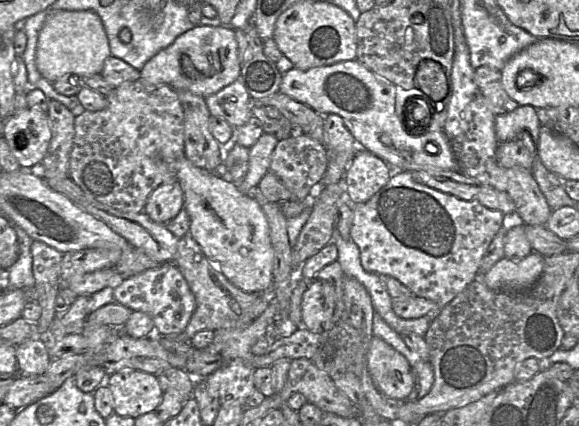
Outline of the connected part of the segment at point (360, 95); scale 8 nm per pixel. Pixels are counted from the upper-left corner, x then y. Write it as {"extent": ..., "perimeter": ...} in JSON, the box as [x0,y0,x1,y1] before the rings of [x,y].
{"extent":[280,59,459,172],"perimeter":[[[355,59],[355,60],[349,60],[349,61],[342,61],[342,62],[338,62],[338,63],[336,63],[336,64],[333,64],[333,65],[329,65],[329,66],[321,66],[321,67],[315,67],[315,68],[312,68],[312,69],[308,69],[308,70],[300,70],[300,69],[297,69],[297,68],[292,68],[292,69],[291,69],[291,70],[289,70],[289,71],[288,71],[288,72],[287,72],[287,73],[285,73],[285,74],[283,74],[283,76],[282,76],[282,81],[281,81],[281,85],[280,85],[280,93],[282,93],[282,94],[285,94],[285,95],[287,95],[287,96],[289,96],[289,97],[291,97],[291,98],[292,98],[292,99],[294,99],[294,100],[296,100],[296,101],[298,101],[298,102],[301,102],[301,103],[303,103],[303,104],[305,104],[305,105],[307,105],[307,106],[309,106],[309,107],[310,107],[310,108],[311,108],[311,109],[313,109],[313,110],[314,110],[314,111],[316,111],[316,112],[317,112],[317,113],[319,113],[319,114],[321,114],[321,115],[323,115],[323,116],[326,116],[326,115],[328,115],[328,114],[337,114],[337,115],[339,115],[339,116],[341,116],[341,117],[342,117],[342,118],[343,118],[343,120],[344,120],[344,123],[345,123],[345,125],[346,125],[346,127],[347,127],[347,129],[348,129],[348,130],[349,130],[349,131],[350,131],[350,132],[351,132],[351,134],[352,134],[352,135],[353,135],[353,137],[354,137],[354,138],[355,138],[355,140],[356,140],[356,141],[357,141],[357,142],[358,142],[358,145],[359,145],[359,146],[360,146],[360,148],[361,148],[361,149],[366,149],[366,150],[368,150],[368,151],[370,151],[370,152],[371,152],[371,153],[373,153],[373,154],[374,154],[374,155],[376,155],[376,156],[377,156],[377,157],[379,157],[379,158],[381,158],[381,159],[382,159],[382,160],[384,160],[384,161],[385,161],[385,162],[386,162],[386,163],[387,163],[387,164],[388,164],[388,165],[389,165],[389,166],[390,166],[390,167],[391,167],[391,168],[392,168],[392,170],[393,170],[393,171],[395,171],[395,172],[403,172],[403,171],[421,171],[421,170],[425,170],[425,171],[433,171],[433,170],[444,170],[444,171],[459,171],[459,166],[458,166],[458,162],[457,162],[457,159],[456,159],[456,157],[455,157],[455,155],[454,155],[454,153],[453,153],[453,150],[452,150],[452,148],[451,148],[451,145],[450,145],[450,143],[449,143],[449,140],[448,140],[448,138],[447,138],[447,136],[446,136],[446,134],[445,134],[445,133],[444,133],[444,131],[435,131],[435,132],[434,132],[434,131],[432,131],[432,132],[425,132],[425,133],[423,133],[423,132],[422,132],[422,131],[421,131],[421,130],[420,130],[420,123],[419,123],[419,122],[416,122],[416,119],[417,119],[417,118],[418,118],[418,116],[413,116],[413,114],[412,114],[412,113],[411,113],[411,110],[413,110],[413,109],[415,109],[415,110],[416,110],[416,111],[417,111],[417,112],[420,112],[420,110],[417,110],[417,109],[416,109],[416,105],[415,105],[415,104],[416,104],[416,103],[413,103],[413,100],[412,100],[412,101],[411,101],[411,103],[410,103],[410,110],[409,110],[409,108],[408,108],[408,112],[409,112],[409,114],[410,114],[410,118],[411,118],[411,119],[412,119],[412,121],[413,121],[413,122],[414,122],[414,124],[415,124],[415,125],[416,125],[416,127],[414,127],[414,126],[413,126],[413,128],[414,128],[414,129],[416,129],[416,131],[414,131],[414,130],[411,130],[411,129],[410,129],[410,127],[408,127],[408,126],[407,126],[407,120],[409,120],[409,115],[408,115],[408,112],[407,112],[407,108],[406,108],[406,118],[405,118],[405,117],[404,117],[404,112],[405,112],[405,105],[406,105],[406,101],[407,101],[407,98],[408,98],[408,97],[410,97],[410,96],[415,96],[415,95],[417,95],[417,96],[421,96],[421,98],[422,98],[422,99],[423,99],[423,100],[424,100],[424,98],[425,98],[425,95],[426,95],[426,94],[425,94],[425,93],[423,93],[423,92],[422,92],[422,91],[421,91],[421,90],[420,90],[420,89],[419,89],[419,88],[418,88],[418,87],[417,87],[417,88],[416,88],[416,87],[414,87],[414,88],[413,88],[413,89],[410,89],[410,90],[404,90],[404,89],[402,89],[402,88],[401,88],[401,87],[399,87],[399,86],[396,86],[396,85],[394,85],[394,84],[393,84],[393,83],[391,83],[391,82],[389,82],[389,81],[387,81],[387,80],[384,80],[384,79],[382,79],[382,78],[379,78],[379,77],[377,77],[377,76],[376,76],[376,75],[375,75],[375,74],[374,74],[374,73],[373,73],[373,72],[372,72],[372,71],[371,71],[371,70],[369,70],[369,69],[368,69],[368,68],[367,68],[367,67],[365,67],[365,66],[364,66],[364,65],[362,65],[362,64],[361,64],[361,63],[360,63],[360,62],[359,62],[359,61],[357,61],[357,60],[356,60],[356,59]]]}

